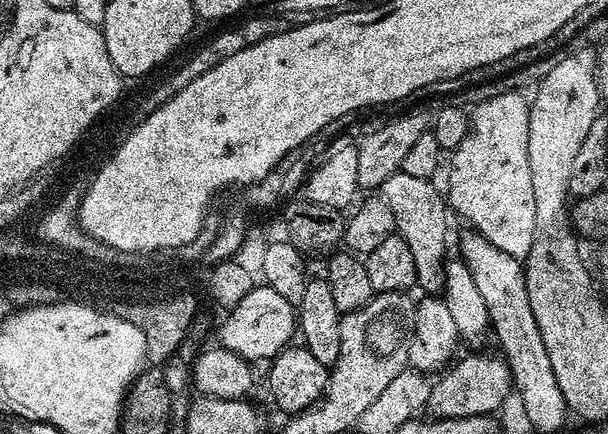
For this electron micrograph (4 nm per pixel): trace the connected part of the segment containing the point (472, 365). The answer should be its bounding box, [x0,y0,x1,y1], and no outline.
[428,352,513,418]

